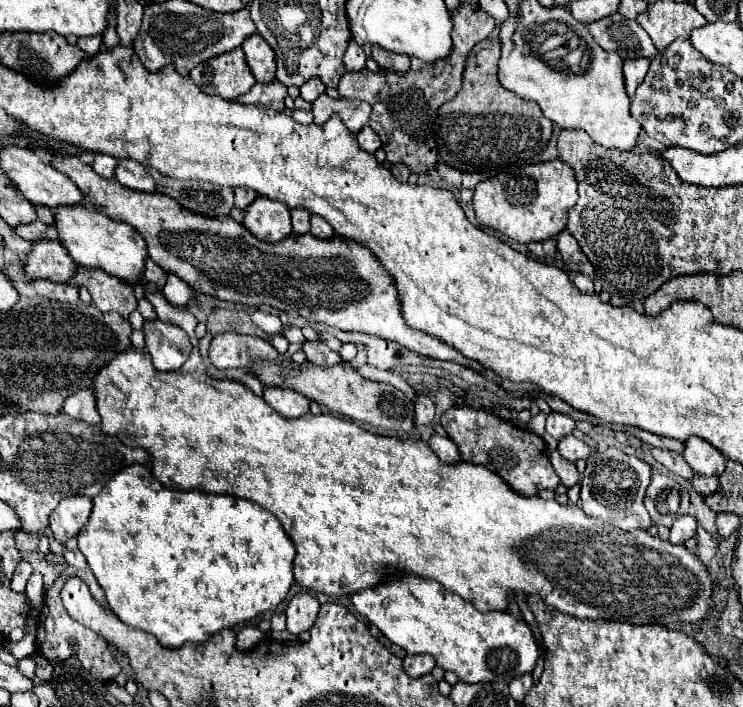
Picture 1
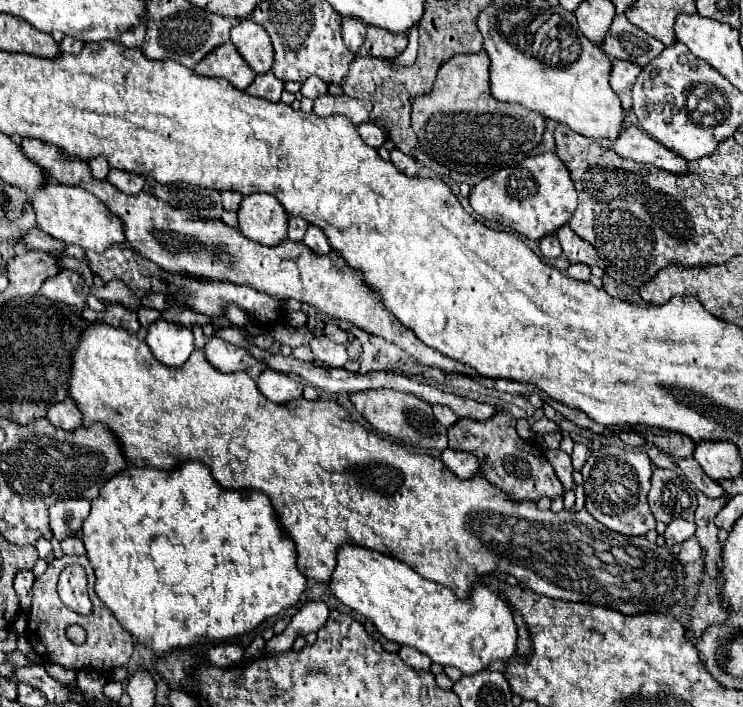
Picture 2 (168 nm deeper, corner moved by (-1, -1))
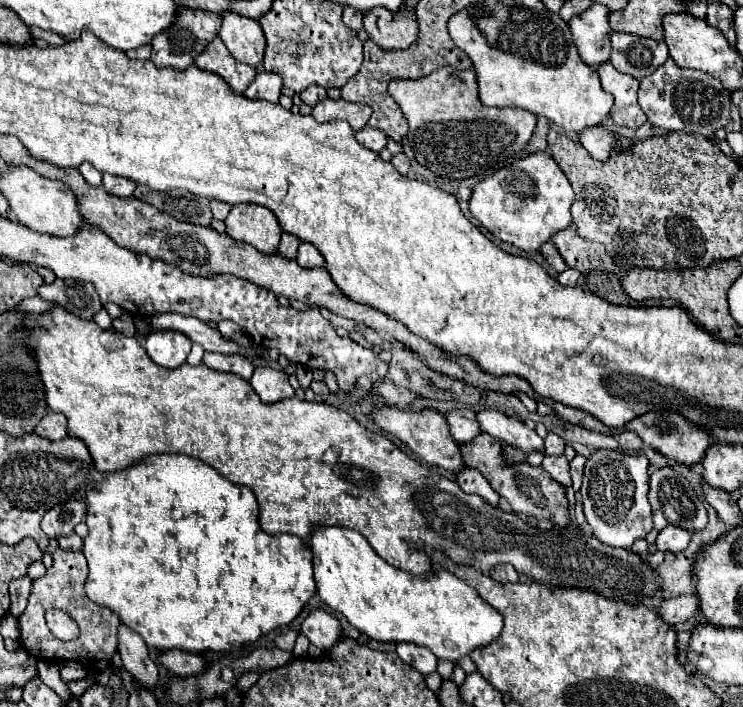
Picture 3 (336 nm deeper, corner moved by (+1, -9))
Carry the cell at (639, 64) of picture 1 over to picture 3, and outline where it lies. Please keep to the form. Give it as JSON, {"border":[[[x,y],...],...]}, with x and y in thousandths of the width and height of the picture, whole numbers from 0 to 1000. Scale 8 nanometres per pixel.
{"border":[[[821,88],[808,91],[805,105],[810,113],[810,124],[826,136],[826,153],[821,158],[824,170],[832,178],[843,178],[843,181],[864,178],[869,173],[869,164],[856,141],[859,113],[832,102]]]}

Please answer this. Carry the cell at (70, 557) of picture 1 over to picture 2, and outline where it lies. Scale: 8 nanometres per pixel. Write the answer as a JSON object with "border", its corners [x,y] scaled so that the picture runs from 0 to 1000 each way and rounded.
{"border":[[[92,758],[83,764],[83,778],[86,784],[97,784],[97,786],[110,786],[113,784],[113,769],[105,758]]]}

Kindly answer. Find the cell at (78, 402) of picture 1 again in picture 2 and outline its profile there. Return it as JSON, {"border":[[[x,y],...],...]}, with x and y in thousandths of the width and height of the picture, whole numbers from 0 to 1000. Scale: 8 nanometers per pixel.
{"border":[[[94,563],[67,574],[62,591],[67,594],[70,603],[86,605],[86,608],[100,608],[100,605],[110,603],[110,586],[108,586],[108,580],[102,577],[102,571]]]}

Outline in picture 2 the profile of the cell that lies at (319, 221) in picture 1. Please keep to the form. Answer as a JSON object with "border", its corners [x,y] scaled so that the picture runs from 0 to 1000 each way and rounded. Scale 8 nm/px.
{"border":[[[415,320],[409,339],[406,339],[423,359],[441,359],[444,356],[444,345],[436,334],[436,328],[428,320]]]}

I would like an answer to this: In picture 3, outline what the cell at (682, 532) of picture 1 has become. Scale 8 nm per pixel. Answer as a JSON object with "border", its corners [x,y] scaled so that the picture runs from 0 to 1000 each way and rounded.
{"border":[[[896,744],[886,761],[883,761],[883,772],[891,781],[918,781],[929,767],[929,752],[913,744]]]}

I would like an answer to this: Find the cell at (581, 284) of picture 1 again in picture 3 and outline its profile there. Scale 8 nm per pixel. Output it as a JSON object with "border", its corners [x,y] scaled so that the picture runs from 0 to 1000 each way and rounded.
{"border":[[[762,379],[762,382],[751,390],[751,399],[754,399],[756,405],[775,405],[775,402],[778,402],[778,393],[781,393],[781,385],[778,385],[778,382]]]}

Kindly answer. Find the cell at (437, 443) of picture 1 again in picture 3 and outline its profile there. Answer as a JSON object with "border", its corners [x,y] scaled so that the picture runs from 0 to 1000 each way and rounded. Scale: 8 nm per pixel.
{"border":[[[624,662],[624,668],[614,668],[614,682],[619,685],[619,690],[624,693],[624,696],[630,696],[630,699],[643,699],[643,702],[649,702],[657,713],[662,713],[662,716],[670,716],[670,699],[662,693],[662,687],[657,685],[657,679],[646,670],[646,668],[641,668],[641,665],[635,665],[635,662]]]}

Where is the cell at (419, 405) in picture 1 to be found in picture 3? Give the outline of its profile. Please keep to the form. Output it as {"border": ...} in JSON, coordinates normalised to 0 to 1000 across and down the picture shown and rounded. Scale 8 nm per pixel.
{"border":[[[635,580],[600,583],[600,594],[603,594],[606,614],[614,625],[630,625],[649,611],[643,597],[641,597],[641,586]]]}

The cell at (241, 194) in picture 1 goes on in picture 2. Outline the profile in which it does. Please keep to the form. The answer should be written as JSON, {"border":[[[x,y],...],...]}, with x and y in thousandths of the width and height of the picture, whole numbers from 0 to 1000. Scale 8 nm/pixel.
{"border":[[[296,272],[299,277],[299,291],[301,297],[320,297],[323,291],[323,283],[326,283],[326,274],[323,272]]]}

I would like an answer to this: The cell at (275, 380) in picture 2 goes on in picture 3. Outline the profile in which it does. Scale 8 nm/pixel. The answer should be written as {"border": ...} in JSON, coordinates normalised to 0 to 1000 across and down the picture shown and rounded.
{"border":[[[347,518],[336,535],[336,543],[350,560],[350,566],[358,571],[396,560],[396,549],[388,540],[388,529],[366,518]]]}

